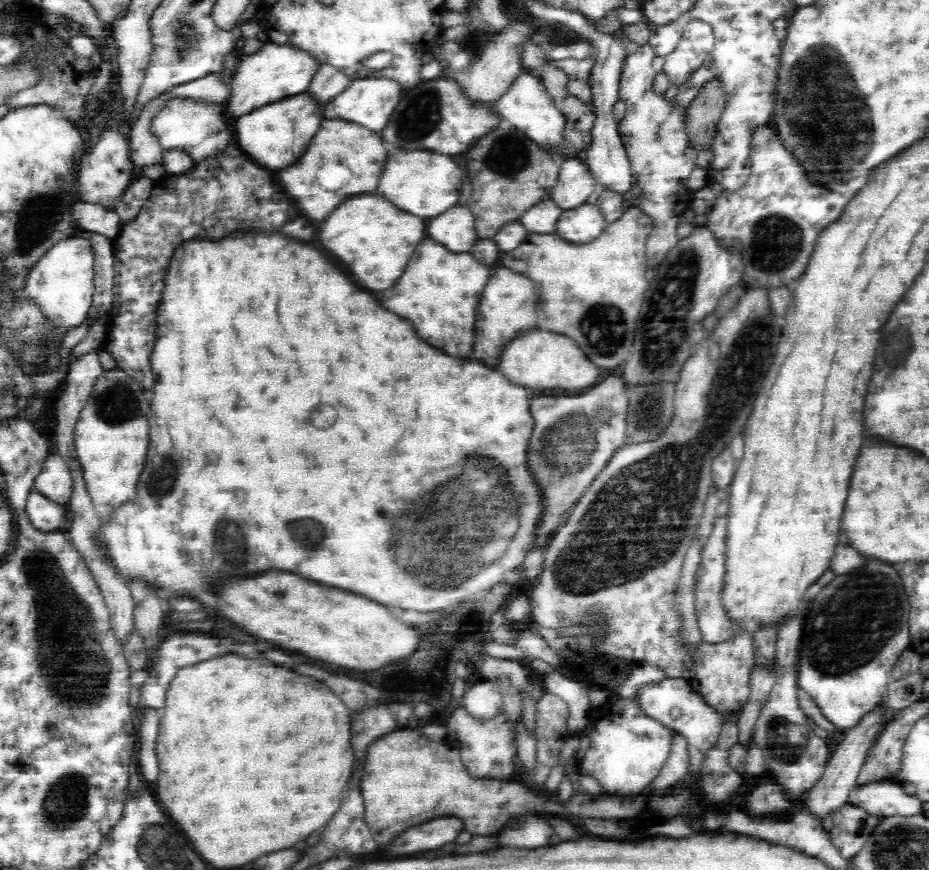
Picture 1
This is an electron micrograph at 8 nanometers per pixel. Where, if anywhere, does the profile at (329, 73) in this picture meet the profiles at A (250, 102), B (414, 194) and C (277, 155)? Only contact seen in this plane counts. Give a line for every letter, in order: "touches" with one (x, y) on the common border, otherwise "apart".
A: touches (313, 77)
B: apart
C: touches (317, 100)

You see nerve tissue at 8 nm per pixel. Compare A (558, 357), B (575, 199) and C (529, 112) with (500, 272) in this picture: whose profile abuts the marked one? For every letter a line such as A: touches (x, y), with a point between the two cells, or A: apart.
A: touches (509, 341)
B: apart
C: apart

